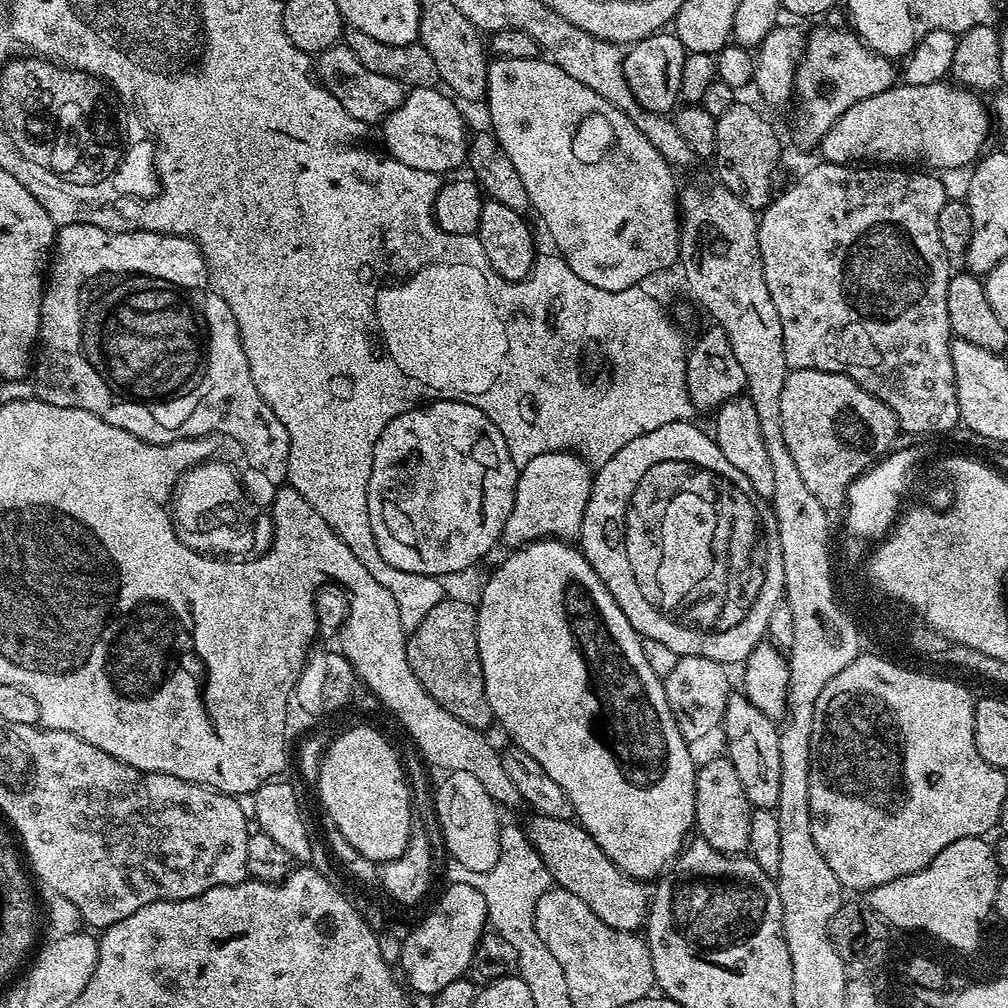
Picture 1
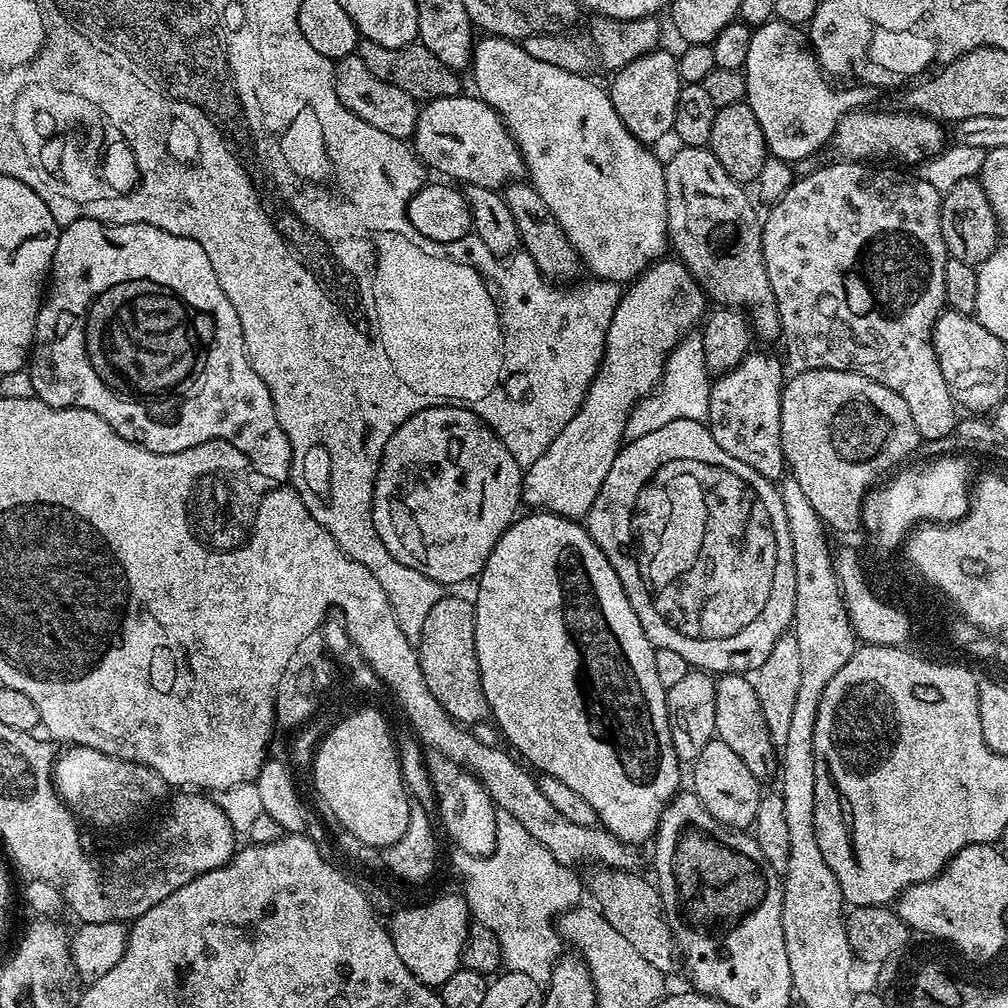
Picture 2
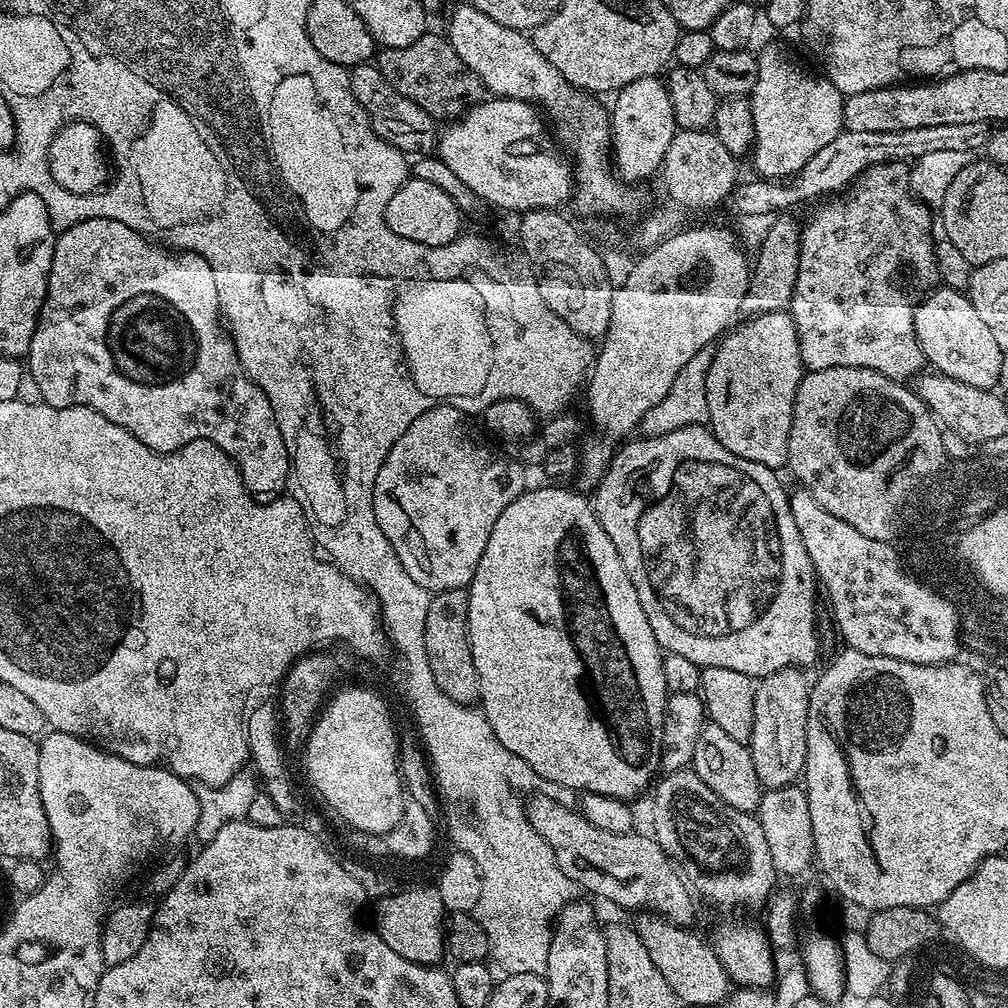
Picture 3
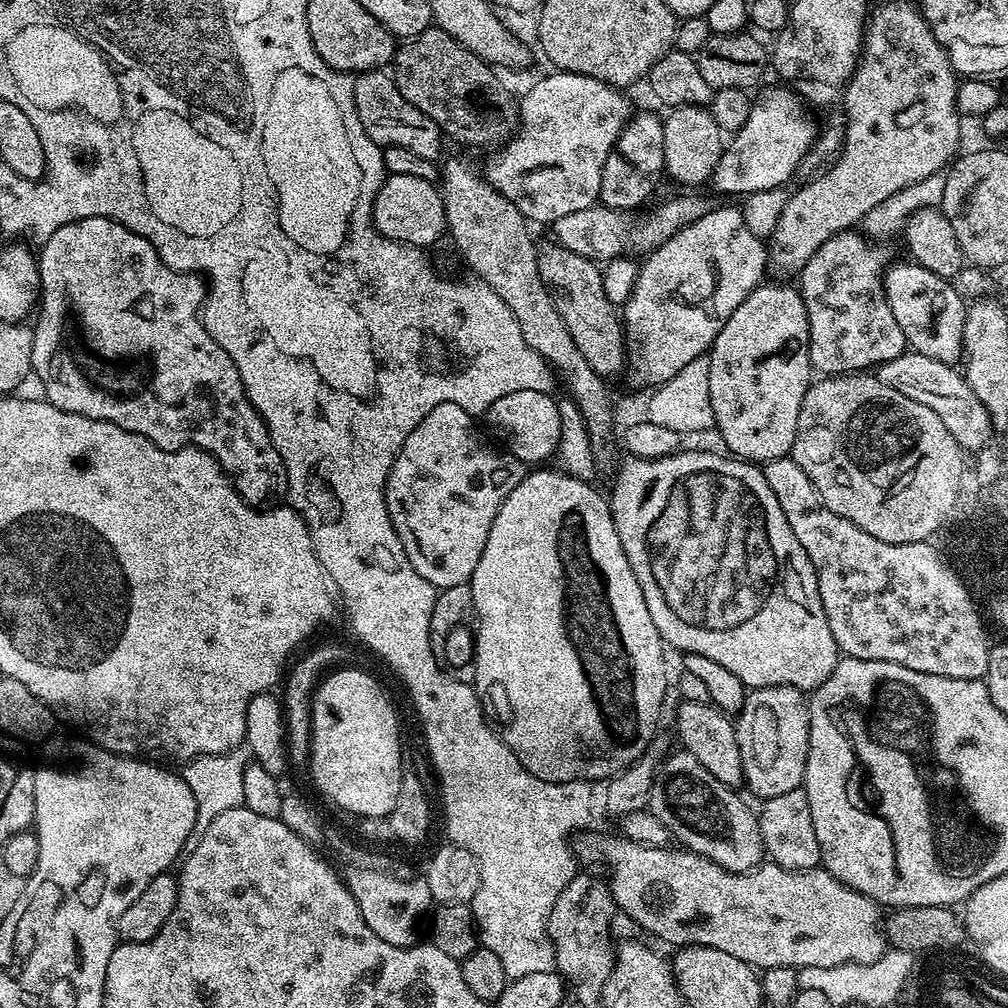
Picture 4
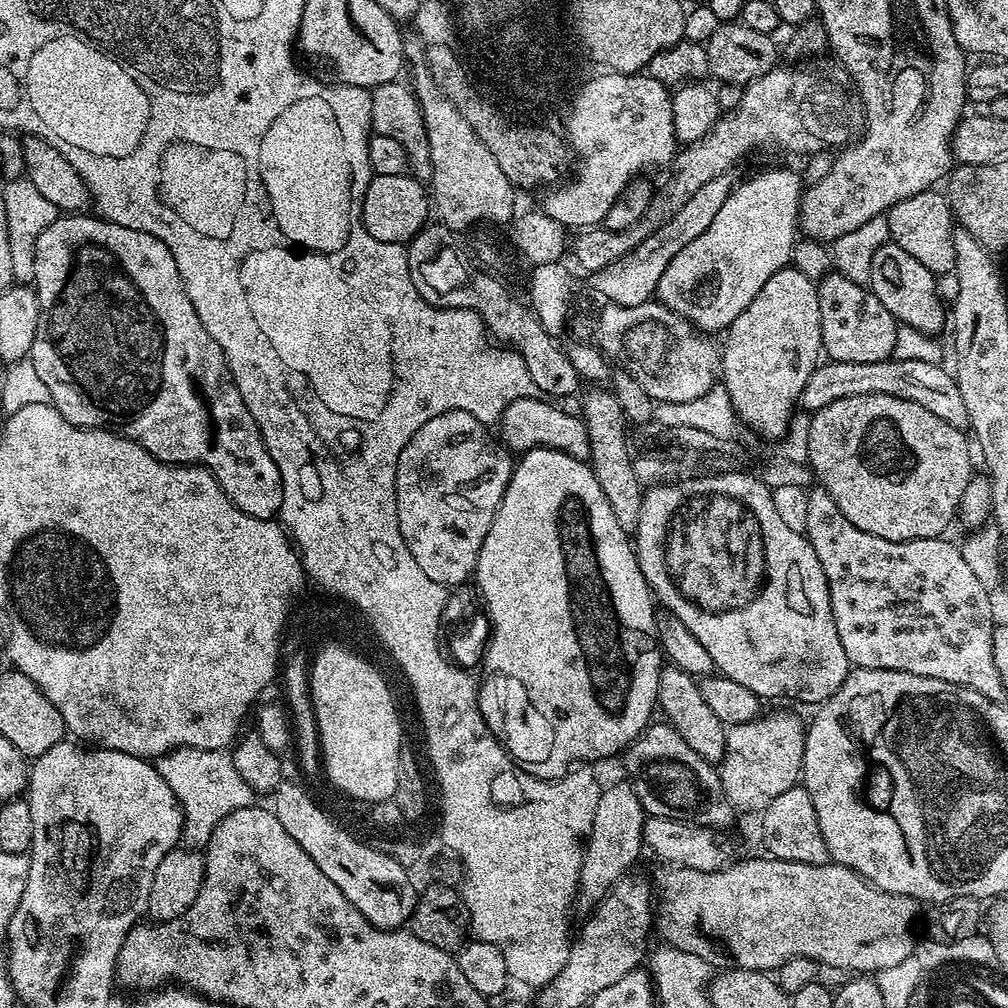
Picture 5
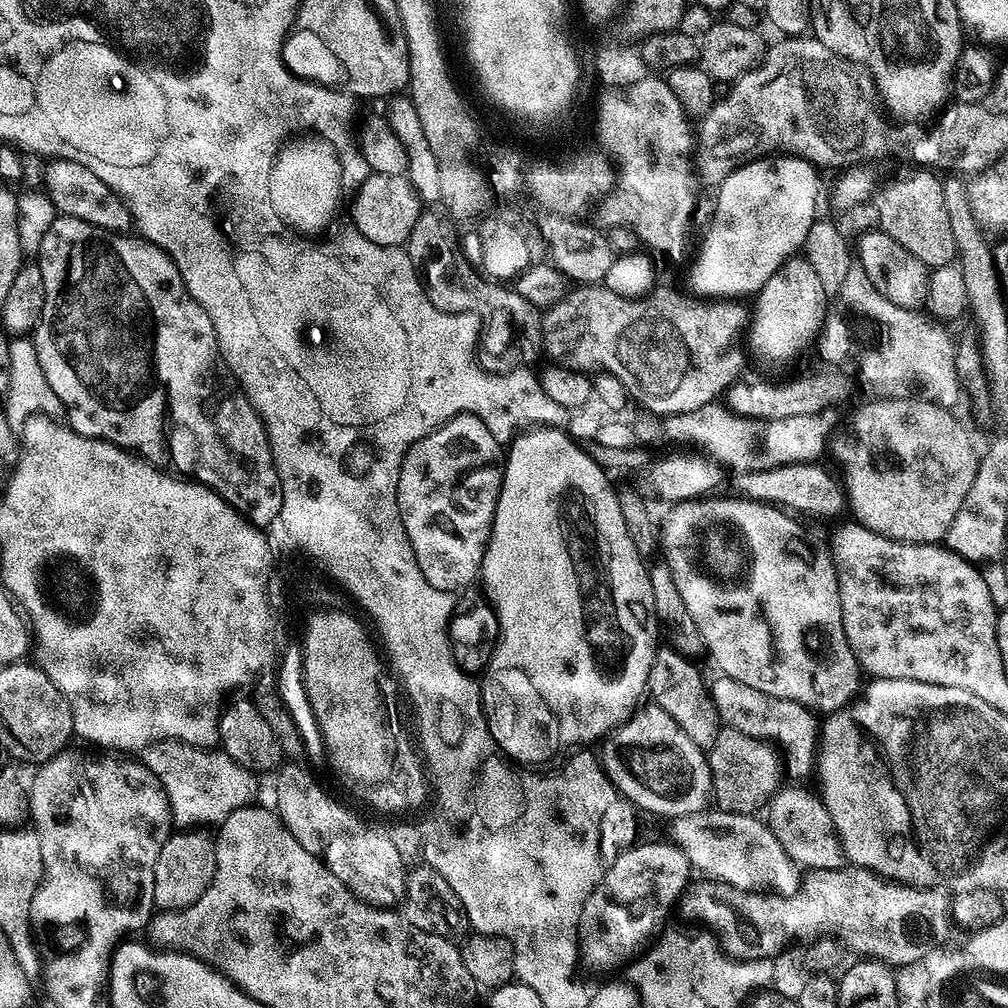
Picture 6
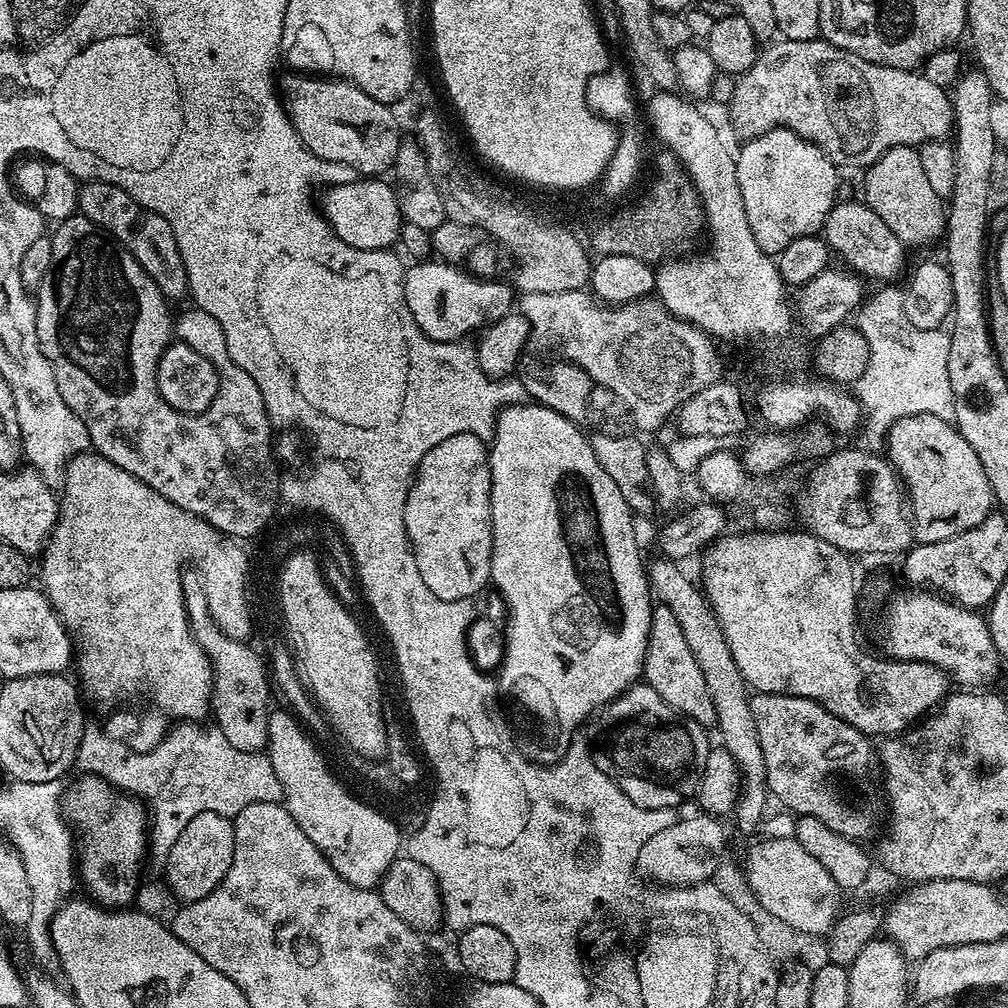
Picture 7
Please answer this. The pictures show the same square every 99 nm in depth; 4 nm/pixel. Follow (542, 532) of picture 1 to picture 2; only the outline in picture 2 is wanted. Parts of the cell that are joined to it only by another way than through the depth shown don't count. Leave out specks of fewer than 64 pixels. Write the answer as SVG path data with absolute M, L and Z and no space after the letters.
M661 258L637 276L623 289L618 306L614 310L614 318L610 318L610 326L606 330L604 356L600 359L600 369L588 387L582 406L566 422L562 434L546 446L546 454L538 458L523 473L524 490L522 500L529 509L556 512L559 516L569 516L571 520L583 521L594 506L594 498L602 490L602 482L606 482L606 474L610 474L610 466L614 466L614 458L625 443L624 427L628 415L632 413L638 401L651 396L660 384L664 373L664 364L668 355L675 350L676 344L683 336L689 335L692 328L701 323L706 316L706 297L704 289L690 274L687 266L678 258Z

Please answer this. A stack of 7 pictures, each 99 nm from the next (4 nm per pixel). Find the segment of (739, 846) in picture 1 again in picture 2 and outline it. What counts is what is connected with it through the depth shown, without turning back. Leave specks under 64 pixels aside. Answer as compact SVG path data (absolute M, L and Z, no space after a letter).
M713 738L703 747L691 768L691 791L695 792L702 806L706 806L706 810L710 810L714 818L718 818L718 822L722 822L728 828L741 830L751 829L755 825L762 795L761 781L756 780L754 774L750 774L746 762L742 762L742 758L738 758L738 754L734 754L734 750L726 746L726 742Z

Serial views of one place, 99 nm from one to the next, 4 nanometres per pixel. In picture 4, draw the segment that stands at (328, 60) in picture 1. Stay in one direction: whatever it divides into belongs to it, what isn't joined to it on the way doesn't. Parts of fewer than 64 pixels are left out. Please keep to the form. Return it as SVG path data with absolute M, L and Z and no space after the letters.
M387 71L362 72L353 79L354 106L358 110L358 118L366 130L366 134L375 144L402 146L402 150L410 150L427 160L439 161L440 127L417 107L403 98L395 85L393 77Z

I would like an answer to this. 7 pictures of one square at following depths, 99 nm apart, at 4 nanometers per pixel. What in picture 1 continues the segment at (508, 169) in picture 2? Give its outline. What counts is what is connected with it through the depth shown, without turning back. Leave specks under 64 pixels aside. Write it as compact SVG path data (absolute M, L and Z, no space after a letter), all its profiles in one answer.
M413 87L405 95L398 110L382 122L384 144L388 147L385 148L387 155L406 166L446 174L467 161L470 131L464 125L464 116L459 108L461 105L447 91L434 87Z

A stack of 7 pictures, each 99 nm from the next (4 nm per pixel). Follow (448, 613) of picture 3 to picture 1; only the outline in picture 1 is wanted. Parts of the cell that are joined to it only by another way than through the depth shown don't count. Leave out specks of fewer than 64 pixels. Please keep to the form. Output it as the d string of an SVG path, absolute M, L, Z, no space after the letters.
M446 598L438 602L438 606L422 618L420 625L407 633L406 658L414 678L422 682L438 706L450 710L450 714L454 714L458 722L466 722L466 726L488 730L493 727L494 717L486 698L486 682L478 654L476 610L475 603L467 604L464 600Z

